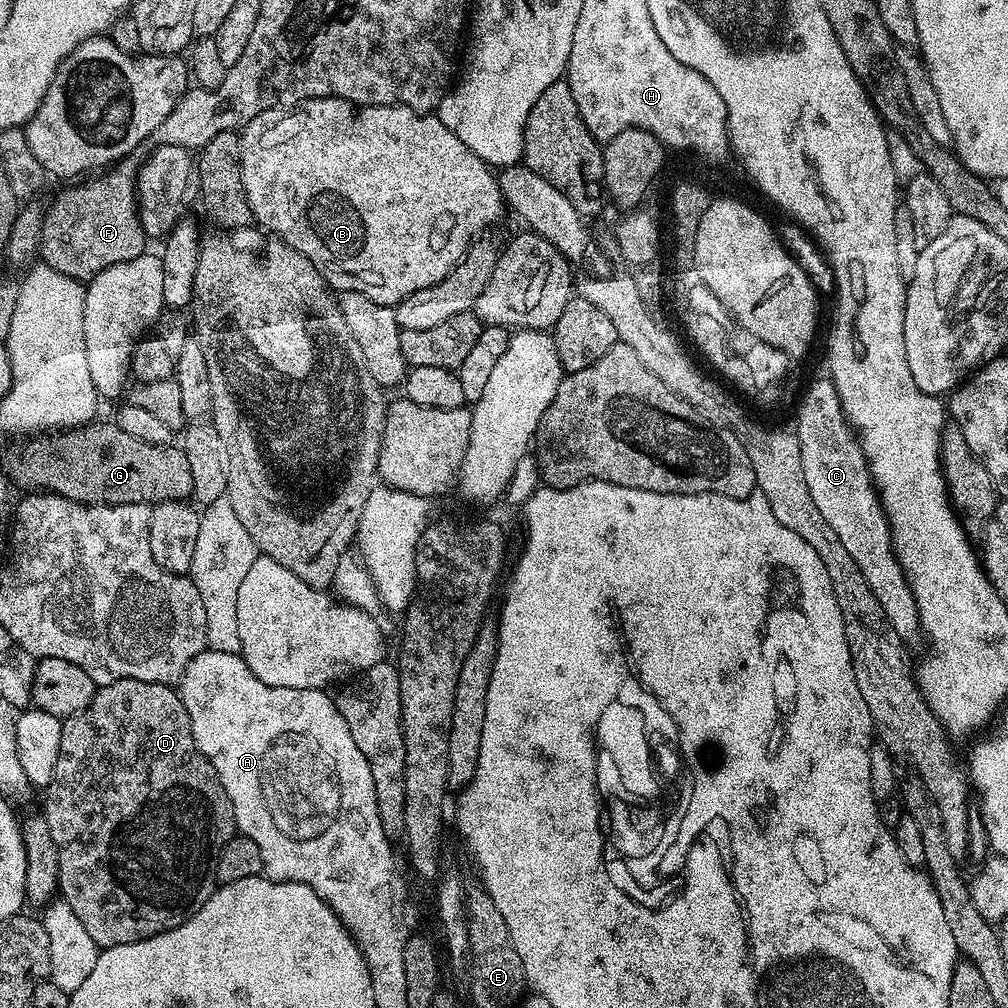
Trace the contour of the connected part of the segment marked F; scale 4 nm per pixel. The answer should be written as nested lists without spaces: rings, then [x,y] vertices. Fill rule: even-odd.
[[[125,159],[105,171],[101,180],[93,184],[76,182],[73,188],[64,188],[57,194],[40,221],[38,256],[43,263],[58,270],[58,274],[87,282],[118,262],[145,255],[146,237],[140,225],[140,209],[136,207],[138,164],[134,161]]]

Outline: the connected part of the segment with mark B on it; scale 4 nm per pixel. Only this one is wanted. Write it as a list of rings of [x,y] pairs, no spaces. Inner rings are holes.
[[[324,96],[320,100],[306,100],[295,108],[287,110],[269,110],[260,112],[240,132],[240,169],[242,186],[250,202],[252,219],[258,225],[269,228],[273,237],[279,238],[298,250],[322,274],[328,287],[337,293],[357,292],[366,294],[379,304],[395,306],[407,296],[423,288],[434,286],[450,274],[452,267],[463,258],[473,240],[481,235],[483,228],[488,228],[500,215],[505,214],[506,205],[499,190],[499,182],[493,169],[484,163],[478,154],[474,154],[446,126],[442,126],[439,116],[421,114],[402,108],[399,104],[377,104],[361,106],[351,104],[349,100],[335,100],[333,96]]]

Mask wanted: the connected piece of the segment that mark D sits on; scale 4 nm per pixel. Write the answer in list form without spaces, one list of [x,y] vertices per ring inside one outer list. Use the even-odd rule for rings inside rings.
[[[119,680],[99,685],[90,706],[63,721],[62,746],[58,750],[54,778],[50,778],[43,796],[42,814],[46,818],[46,826],[50,826],[50,838],[54,838],[54,846],[58,850],[59,895],[68,903],[70,910],[74,910],[74,915],[81,920],[82,926],[86,926],[90,938],[94,938],[97,948],[101,950],[154,938],[166,930],[182,926],[182,922],[198,914],[198,910],[206,906],[206,902],[218,887],[218,854],[222,854],[222,846],[226,846],[226,842],[230,842],[232,837],[237,835],[230,798],[226,798],[226,790],[222,790],[222,782],[214,766],[210,766],[202,750],[198,750],[190,726],[190,714],[186,714],[186,706],[180,701],[179,691],[170,684]]]

